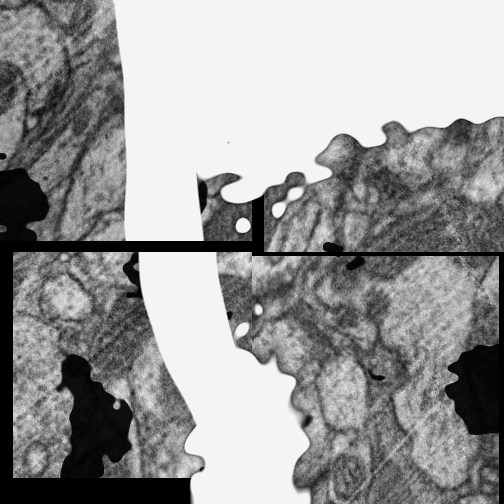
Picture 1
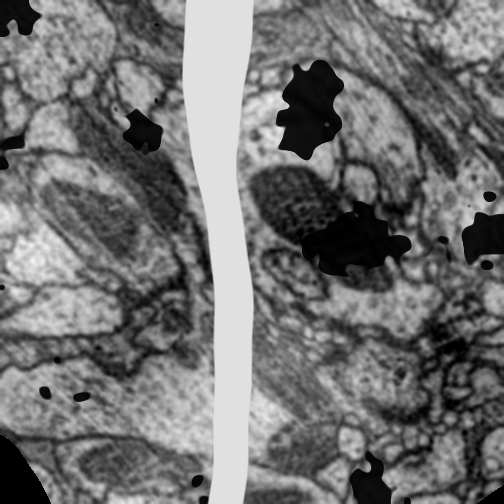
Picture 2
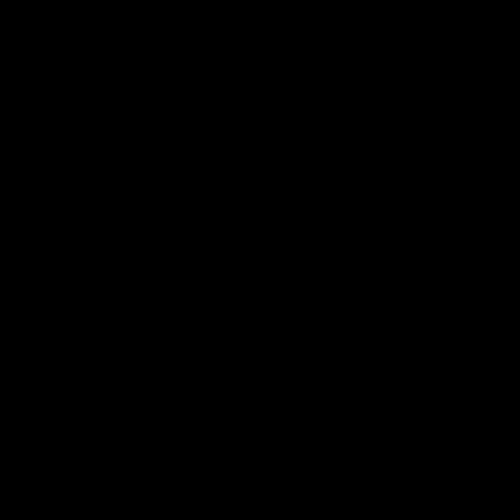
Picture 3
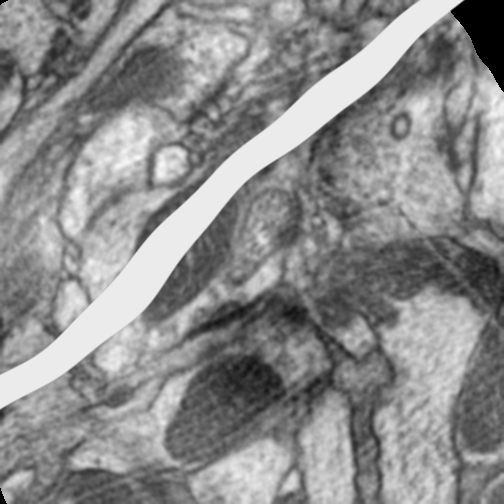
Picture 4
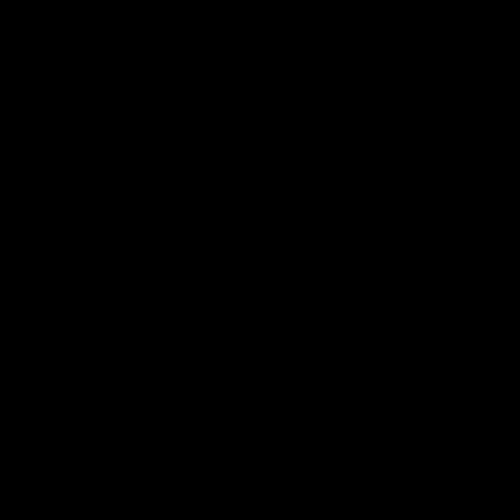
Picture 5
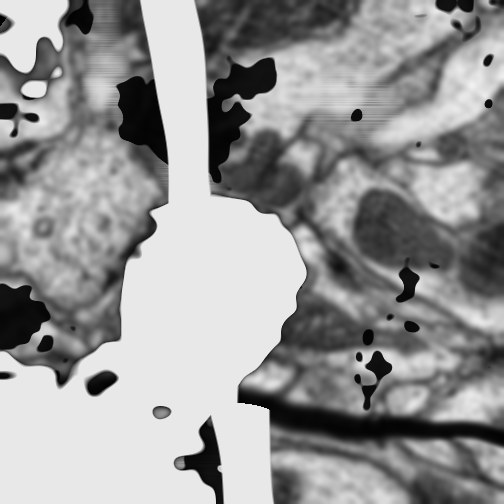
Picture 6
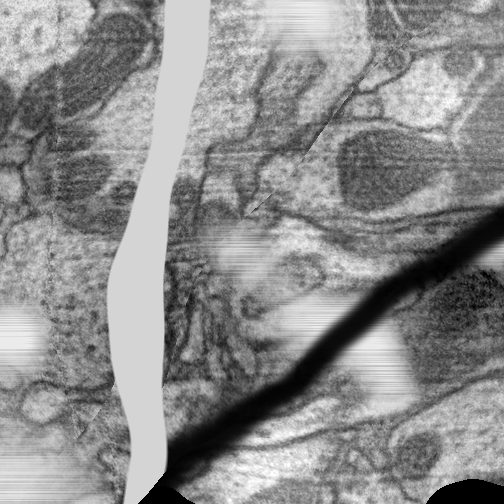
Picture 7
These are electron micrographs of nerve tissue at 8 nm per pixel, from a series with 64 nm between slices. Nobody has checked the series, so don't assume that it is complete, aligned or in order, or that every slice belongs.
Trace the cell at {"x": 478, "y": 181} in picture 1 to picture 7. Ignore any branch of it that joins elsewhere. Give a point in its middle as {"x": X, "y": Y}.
{"x": 9, "y": 181}

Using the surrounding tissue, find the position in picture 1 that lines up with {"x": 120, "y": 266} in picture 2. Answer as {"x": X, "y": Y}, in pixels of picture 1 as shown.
{"x": 297, "y": 365}

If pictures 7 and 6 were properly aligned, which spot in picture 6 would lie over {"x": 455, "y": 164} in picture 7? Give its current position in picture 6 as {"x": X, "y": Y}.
{"x": 447, "y": 266}

